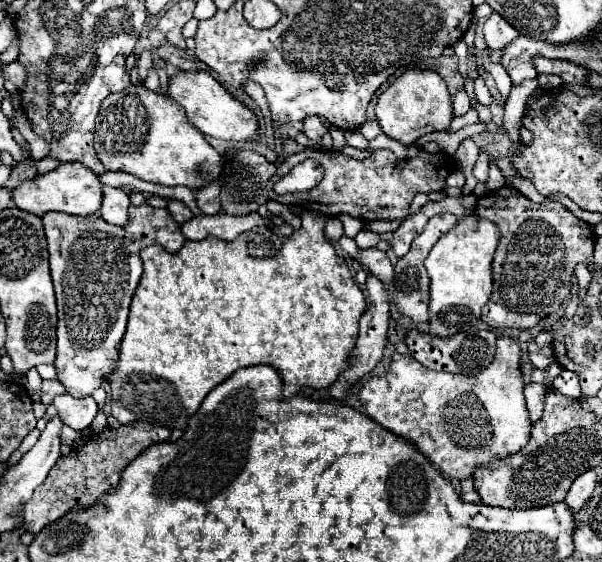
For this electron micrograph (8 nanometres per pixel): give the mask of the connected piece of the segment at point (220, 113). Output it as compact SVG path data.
M178 71L168 81L168 89L164 95L178 103L184 109L186 119L204 135L226 141L246 141L256 137L258 131L256 115L240 101L236 101L208 71Z

